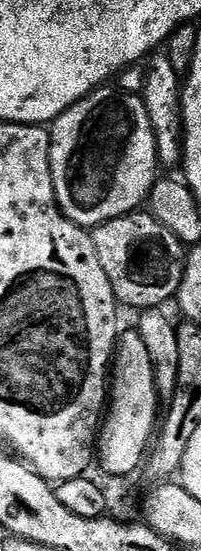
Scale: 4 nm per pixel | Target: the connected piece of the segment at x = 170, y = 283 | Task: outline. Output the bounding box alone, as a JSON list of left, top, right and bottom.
[90,212,185,312]

